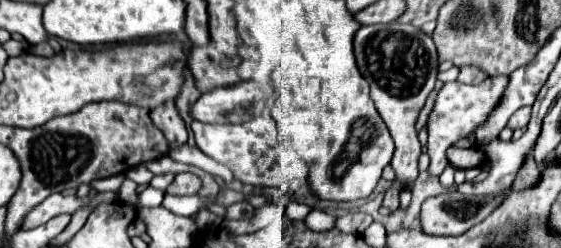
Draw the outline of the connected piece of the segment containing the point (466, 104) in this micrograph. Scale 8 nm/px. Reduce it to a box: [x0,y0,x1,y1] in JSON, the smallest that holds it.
[427,75,509,177]

